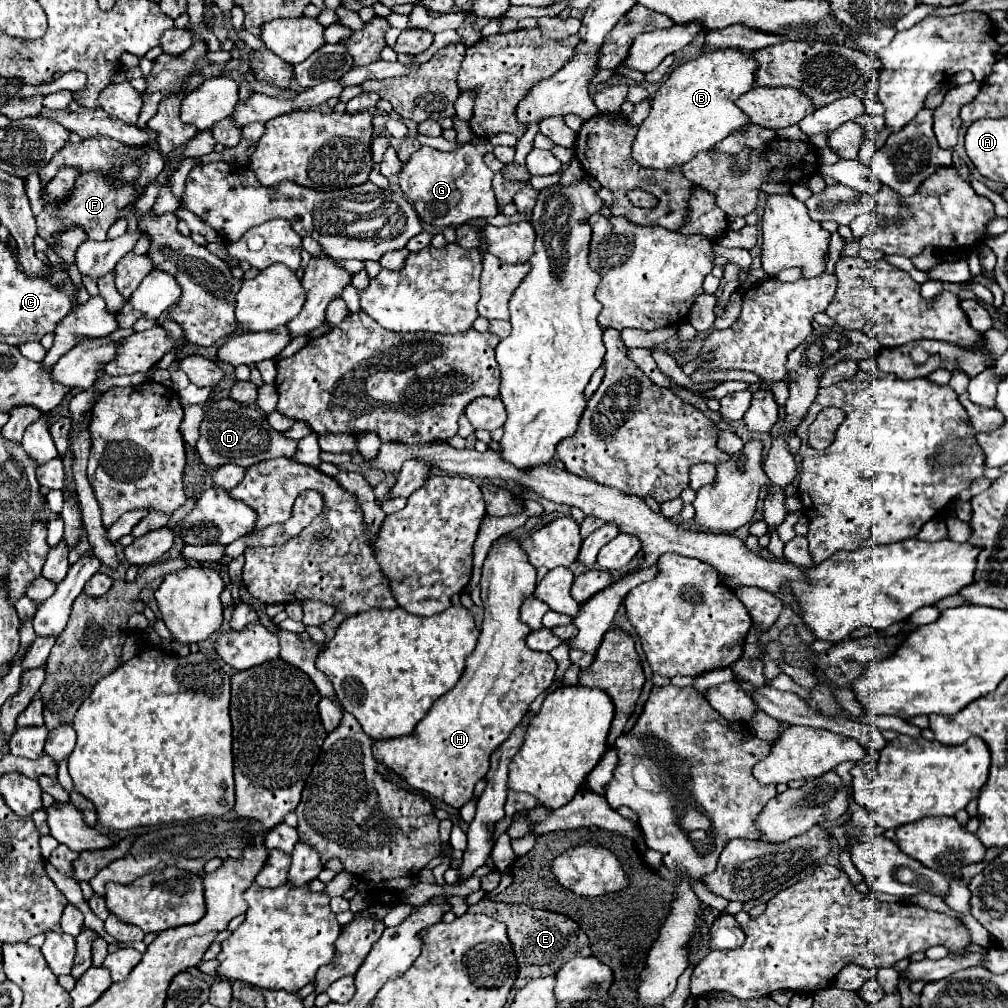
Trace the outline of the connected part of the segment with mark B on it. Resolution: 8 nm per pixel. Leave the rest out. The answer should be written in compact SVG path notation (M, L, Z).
M713 50L713 52L701 54L699 58L691 62L677 66L651 100L651 112L641 122L633 142L633 152L631 152L633 160L645 168L683 166L685 162L695 158L699 152L711 150L717 142L721 142L739 126L745 126L749 118L735 106L735 100L753 88L755 66L757 66L755 60L749 54L739 50Z

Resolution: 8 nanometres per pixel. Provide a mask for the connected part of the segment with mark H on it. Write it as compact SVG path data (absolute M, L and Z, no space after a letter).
M509 534L497 538L491 544L481 570L481 600L485 608L483 630L475 652L467 658L461 680L451 692L443 694L431 706L429 714L415 726L413 734L391 738L391 740L377 740L373 746L373 754L377 756L377 762L383 762L385 766L393 768L413 788L429 792L431 796L441 798L453 808L461 808L473 796L475 784L479 782L479 778L487 774L491 752L509 738L513 728L521 722L521 718L529 710L529 704L553 682L557 662L551 658L551 654L533 652L525 646L525 636L529 634L529 628L525 628L525 624L521 624L519 620L519 608L523 600L533 594L535 586L537 586L535 568L529 564L529 558L523 552L519 540L511 538Z

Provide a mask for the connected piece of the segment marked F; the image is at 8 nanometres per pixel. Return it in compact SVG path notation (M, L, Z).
M131 154L123 156L123 166L119 168L113 168L107 172L81 174L77 180L77 188L73 188L73 200L65 204L65 212L57 212L57 208L43 208L43 212L37 216L39 236L49 242L49 236L53 236L57 228L61 228L59 224L81 224L89 232L91 240L105 240L109 226L117 220L117 210L125 208L125 204L131 204L131 200L135 200L133 186L139 174L141 174L141 168Z

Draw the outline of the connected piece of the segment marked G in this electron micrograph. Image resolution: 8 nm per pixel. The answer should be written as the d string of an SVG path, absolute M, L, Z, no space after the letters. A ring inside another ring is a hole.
M465 144L453 152L421 146L399 174L399 186L409 198L419 218L431 226L461 226L469 220L497 216L497 200L491 188L493 172L485 166L485 144Z

